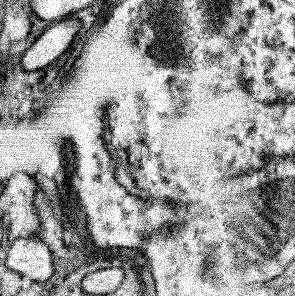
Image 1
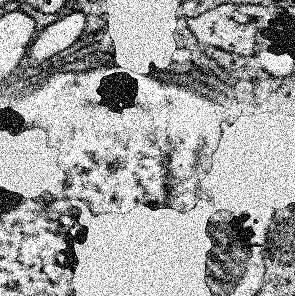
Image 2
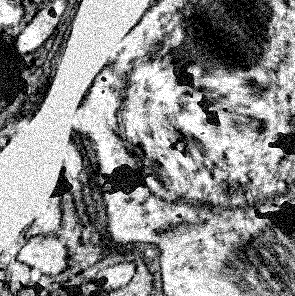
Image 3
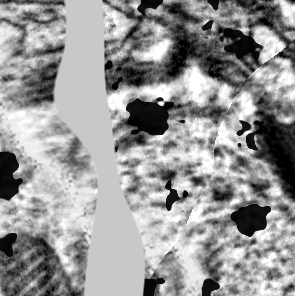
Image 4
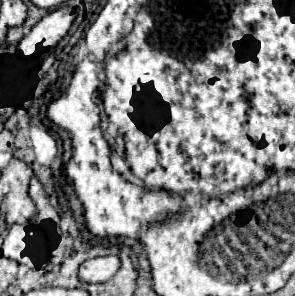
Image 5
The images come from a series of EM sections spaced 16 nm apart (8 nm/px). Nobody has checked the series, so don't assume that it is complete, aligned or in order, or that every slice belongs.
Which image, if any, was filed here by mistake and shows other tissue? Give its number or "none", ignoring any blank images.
none

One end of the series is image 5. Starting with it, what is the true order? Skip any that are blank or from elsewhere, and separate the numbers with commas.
5, 1, 3, 4, 2

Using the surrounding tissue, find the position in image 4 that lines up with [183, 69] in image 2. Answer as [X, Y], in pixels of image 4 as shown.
[135, 69]

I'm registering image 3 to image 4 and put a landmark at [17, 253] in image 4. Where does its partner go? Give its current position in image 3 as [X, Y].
[260, 279]

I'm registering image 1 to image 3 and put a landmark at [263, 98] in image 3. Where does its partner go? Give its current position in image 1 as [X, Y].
[215, 64]

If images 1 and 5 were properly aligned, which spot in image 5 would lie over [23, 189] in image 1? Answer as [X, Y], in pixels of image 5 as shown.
[21, 176]

